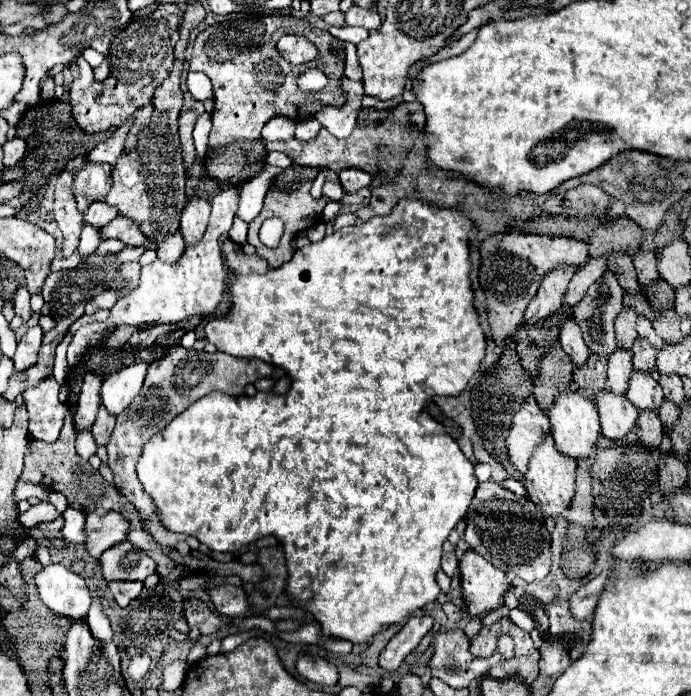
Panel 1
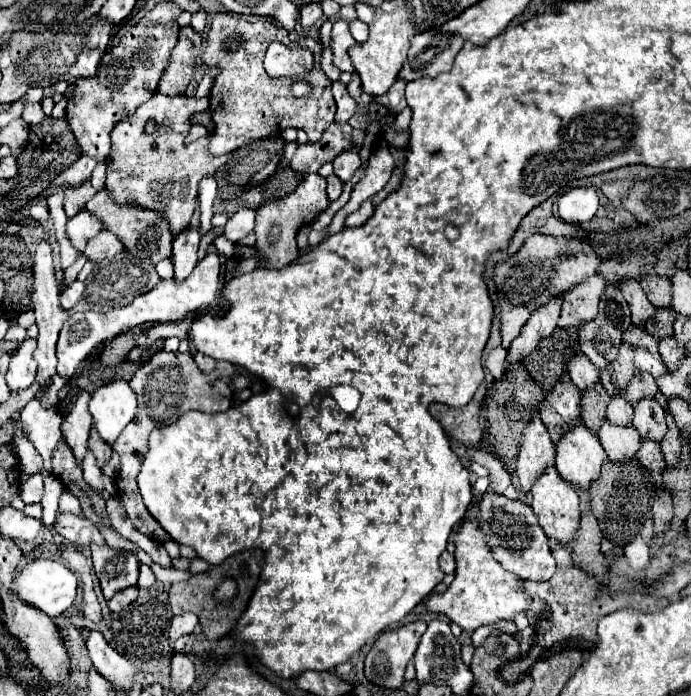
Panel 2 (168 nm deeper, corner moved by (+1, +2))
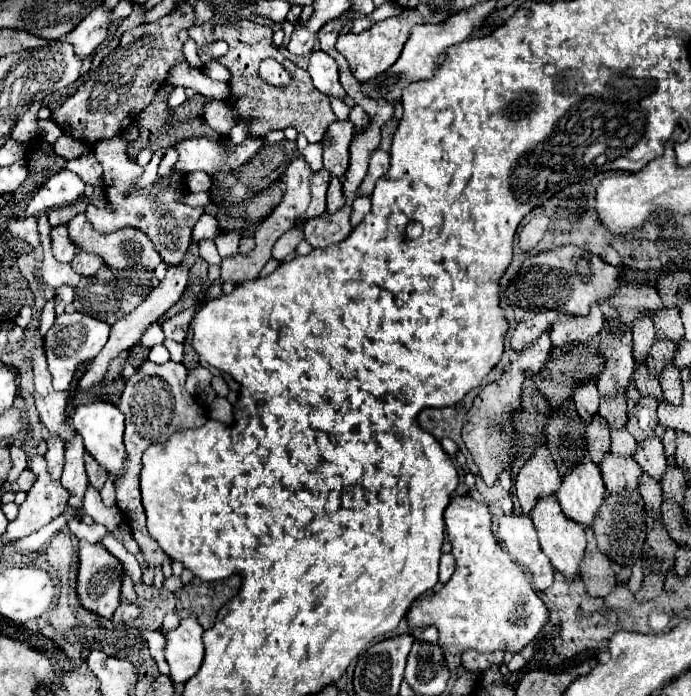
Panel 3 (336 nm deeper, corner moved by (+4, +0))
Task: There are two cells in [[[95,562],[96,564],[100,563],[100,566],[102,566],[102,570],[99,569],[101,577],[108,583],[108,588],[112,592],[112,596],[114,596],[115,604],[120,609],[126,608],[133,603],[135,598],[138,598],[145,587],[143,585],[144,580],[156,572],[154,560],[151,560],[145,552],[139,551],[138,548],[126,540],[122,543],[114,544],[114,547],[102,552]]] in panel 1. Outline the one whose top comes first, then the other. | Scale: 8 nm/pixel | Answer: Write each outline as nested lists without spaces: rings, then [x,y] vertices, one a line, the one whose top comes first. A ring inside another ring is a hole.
[[[126,540],[102,552],[95,562],[102,566],[99,572],[107,583],[115,581],[144,583],[148,576],[156,572],[154,560]]]
[[[115,581],[108,583],[108,588],[114,596],[115,604],[120,609],[126,608],[133,603],[135,598],[138,598],[142,589],[144,589],[143,582],[138,581]]]

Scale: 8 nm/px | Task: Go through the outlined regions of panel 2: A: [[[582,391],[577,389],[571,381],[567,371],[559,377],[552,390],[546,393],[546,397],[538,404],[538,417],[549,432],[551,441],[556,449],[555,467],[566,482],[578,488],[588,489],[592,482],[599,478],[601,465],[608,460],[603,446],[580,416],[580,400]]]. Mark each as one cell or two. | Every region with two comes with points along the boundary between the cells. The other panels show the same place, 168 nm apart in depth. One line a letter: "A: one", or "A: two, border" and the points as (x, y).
A: two, border (580, 419), (566, 430), (554, 443)

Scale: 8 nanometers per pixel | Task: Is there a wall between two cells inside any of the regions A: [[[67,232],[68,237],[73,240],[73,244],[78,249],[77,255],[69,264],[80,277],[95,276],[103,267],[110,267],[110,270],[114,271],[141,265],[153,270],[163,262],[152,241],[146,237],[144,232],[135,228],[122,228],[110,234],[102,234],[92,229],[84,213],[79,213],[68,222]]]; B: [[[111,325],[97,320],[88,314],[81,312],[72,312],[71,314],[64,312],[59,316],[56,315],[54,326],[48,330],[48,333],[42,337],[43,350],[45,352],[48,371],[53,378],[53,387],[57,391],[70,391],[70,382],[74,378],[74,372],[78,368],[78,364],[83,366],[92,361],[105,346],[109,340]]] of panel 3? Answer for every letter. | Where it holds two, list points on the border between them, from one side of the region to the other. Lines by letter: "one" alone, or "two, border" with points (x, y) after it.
A: two, border (78, 250), (81, 249), (97, 255), (105, 266)
B: one

